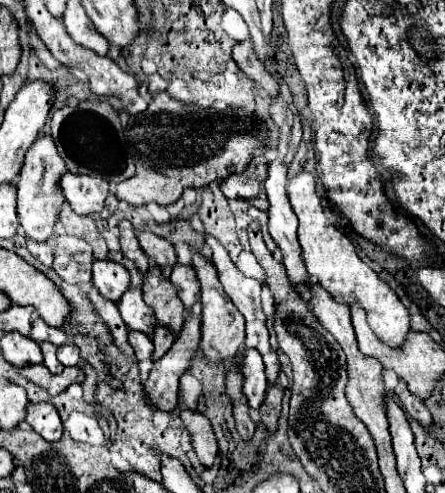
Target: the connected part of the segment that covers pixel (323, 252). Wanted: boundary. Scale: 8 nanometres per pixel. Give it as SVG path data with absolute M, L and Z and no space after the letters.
M299 171L299 175L293 175L287 185L287 195L291 201L291 207L295 215L299 217L299 243L303 249L303 261L309 271L309 275L319 281L337 301L351 303L359 301L363 309L367 311L367 321L371 329L379 335L381 341L385 341L391 347L399 347L411 329L409 325L409 311L399 301L395 291L377 277L377 273L367 267L355 253L353 243L345 233L341 233L329 219L325 217L325 211L321 207L321 199L315 191L315 177L309 171Z

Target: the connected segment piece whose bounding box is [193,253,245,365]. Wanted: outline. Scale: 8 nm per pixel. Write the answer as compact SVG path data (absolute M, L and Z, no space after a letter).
M201 253L193 255L193 267L197 271L199 283L201 283L201 303L203 303L203 313L201 313L201 353L205 355L205 359L215 365L219 361L231 361L233 355L237 355L237 351L241 351L243 341L245 341L245 319L243 315L235 309L235 305L231 303L229 295L223 291L223 285L219 283L219 275L213 267L213 263L209 263Z

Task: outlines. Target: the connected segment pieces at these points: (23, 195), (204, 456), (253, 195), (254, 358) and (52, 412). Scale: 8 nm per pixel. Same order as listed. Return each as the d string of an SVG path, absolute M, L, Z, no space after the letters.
M41 135L25 155L25 163L19 175L17 185L17 215L25 235L37 243L45 243L53 233L53 223L59 217L59 207L63 203L63 195L57 187L57 181L67 173L63 159L59 157L55 143L49 135Z
M181 411L179 417L191 435L191 447L197 453L201 465L211 467L217 457L217 441L209 419L199 411Z
M251 157L251 163L245 171L229 175L221 181L221 191L227 199L247 199L259 209L267 209L265 183L267 179L267 161L265 157Z
M249 347L241 351L241 375L243 375L243 395L247 397L249 407L255 411L265 399L267 389L265 367L259 351L253 351Z
M29 403L27 423L47 441L57 441L63 435L59 413L51 403Z

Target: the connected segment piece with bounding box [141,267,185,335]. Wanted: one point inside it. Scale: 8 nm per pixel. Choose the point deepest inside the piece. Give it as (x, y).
(159, 294)

